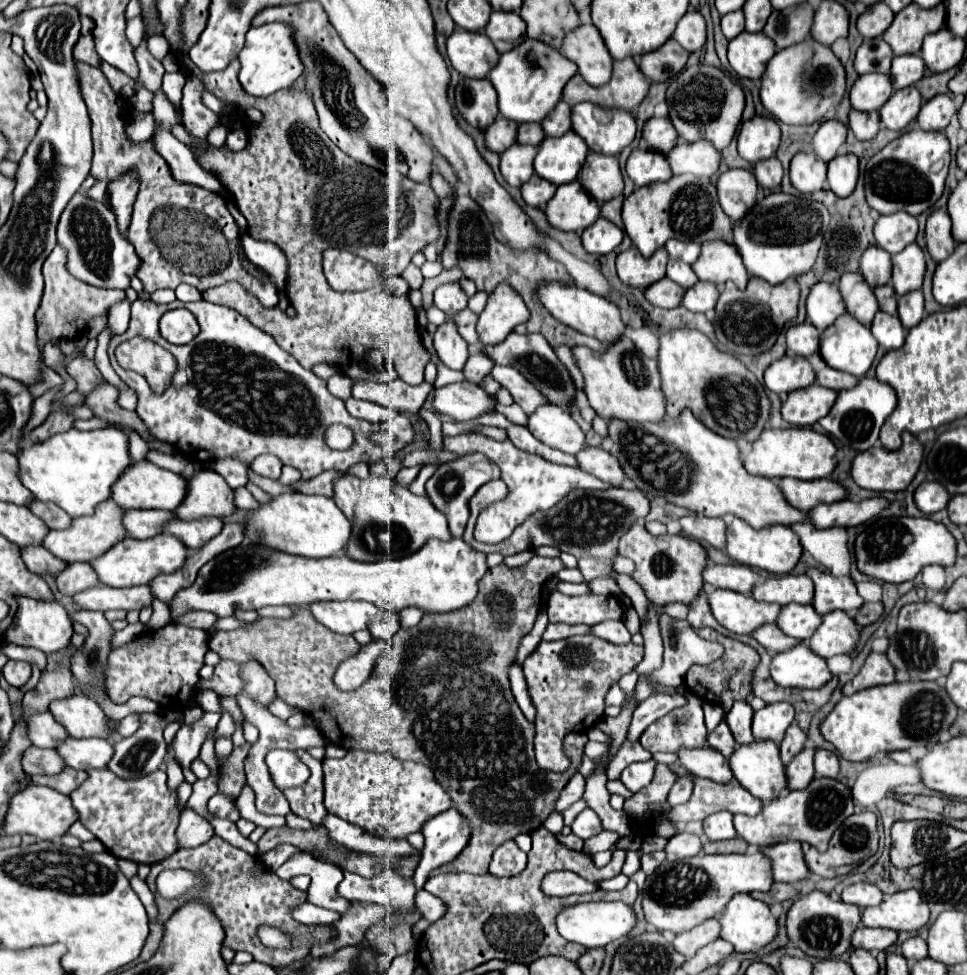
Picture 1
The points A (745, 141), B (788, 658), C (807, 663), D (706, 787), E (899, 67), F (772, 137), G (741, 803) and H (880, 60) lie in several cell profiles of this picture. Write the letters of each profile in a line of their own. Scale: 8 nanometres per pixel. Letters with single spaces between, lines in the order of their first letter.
A F
B C
D G
E
H

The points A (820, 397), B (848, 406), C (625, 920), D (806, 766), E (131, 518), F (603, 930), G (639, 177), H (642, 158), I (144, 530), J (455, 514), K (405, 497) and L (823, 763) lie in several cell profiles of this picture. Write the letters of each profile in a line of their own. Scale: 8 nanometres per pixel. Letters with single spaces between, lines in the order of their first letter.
A
B
C F
D
E I
G H
J
K
L

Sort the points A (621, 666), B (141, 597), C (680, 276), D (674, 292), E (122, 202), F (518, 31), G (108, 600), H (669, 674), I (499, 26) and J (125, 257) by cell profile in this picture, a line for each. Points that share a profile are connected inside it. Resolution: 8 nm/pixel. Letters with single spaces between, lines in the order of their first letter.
A
B G
C
D
E
F I
H
J

